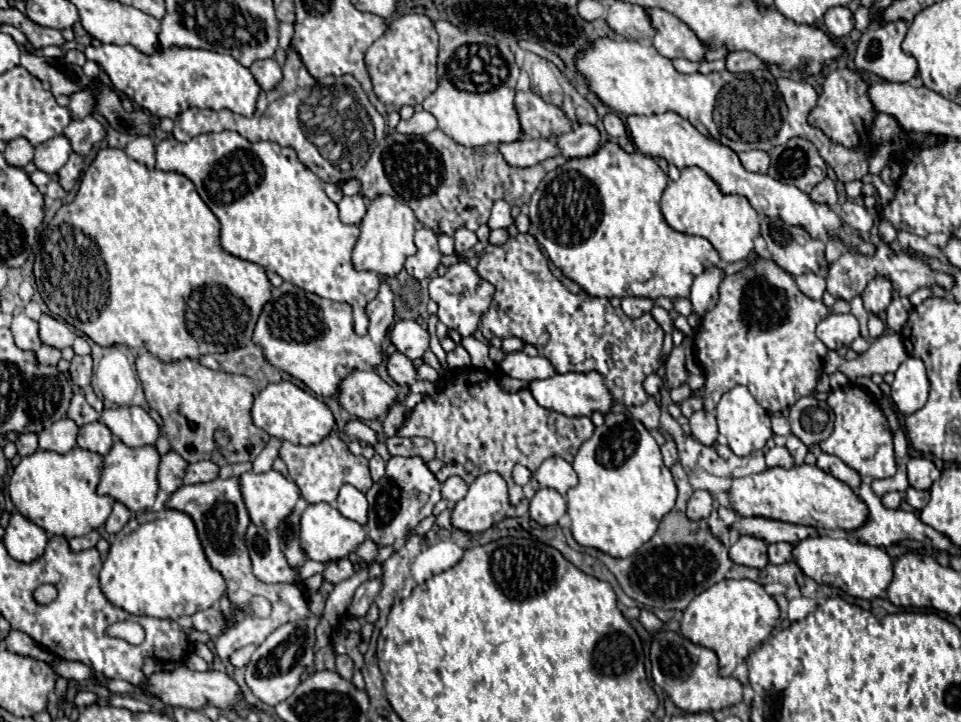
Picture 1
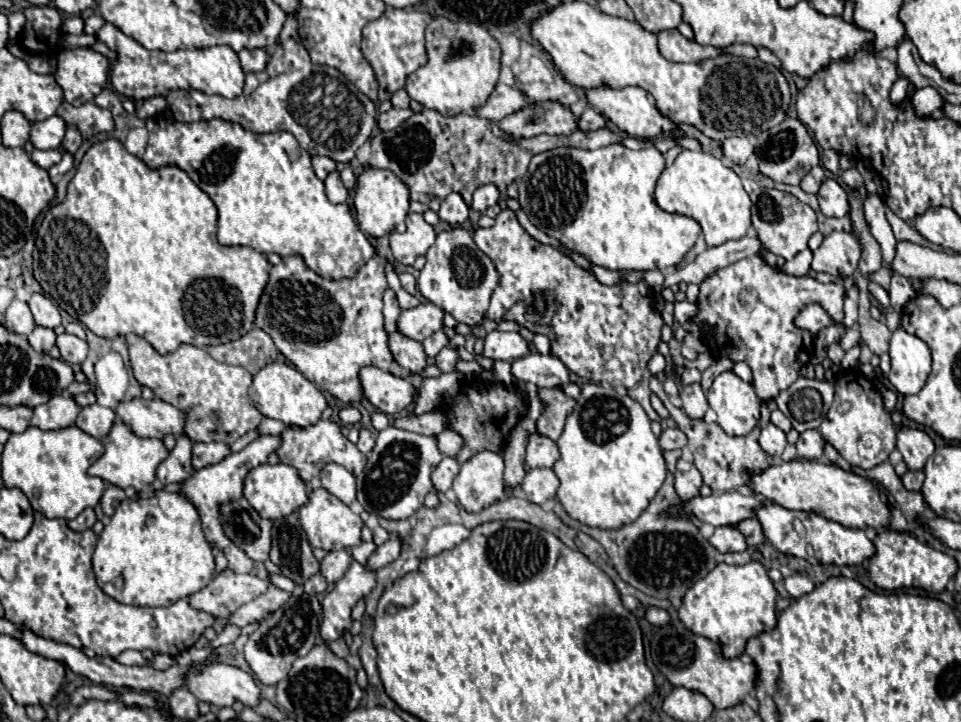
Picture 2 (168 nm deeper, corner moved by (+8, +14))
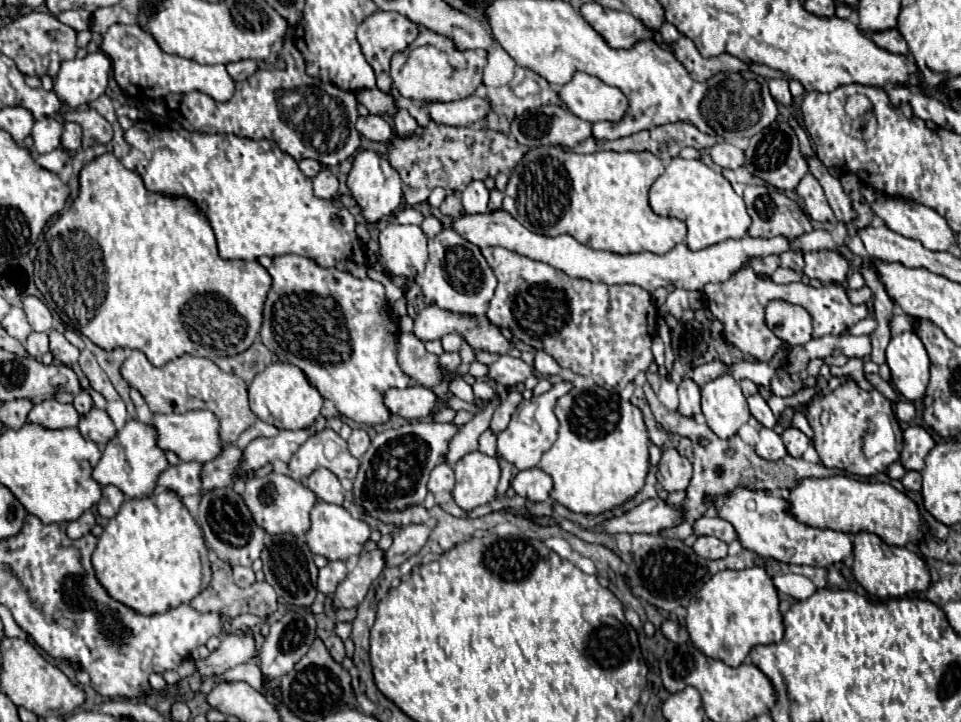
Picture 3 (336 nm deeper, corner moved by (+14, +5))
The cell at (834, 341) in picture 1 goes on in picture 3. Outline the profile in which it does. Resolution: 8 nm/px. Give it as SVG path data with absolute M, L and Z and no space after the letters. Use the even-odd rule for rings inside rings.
M772 300L766 306L766 326L790 346L806 344L812 340L812 318L802 306Z

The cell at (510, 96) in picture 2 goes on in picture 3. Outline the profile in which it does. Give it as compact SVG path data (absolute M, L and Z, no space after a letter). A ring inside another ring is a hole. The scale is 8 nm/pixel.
M470 96L458 102L424 102L422 108L428 110L430 120L446 126L470 126L482 122L490 110L486 98Z

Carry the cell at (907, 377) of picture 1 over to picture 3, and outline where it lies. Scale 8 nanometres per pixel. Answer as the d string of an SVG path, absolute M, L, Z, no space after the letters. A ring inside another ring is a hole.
M902 332L892 336L886 362L892 370L892 386L910 402L922 400L930 378L930 360L918 334Z

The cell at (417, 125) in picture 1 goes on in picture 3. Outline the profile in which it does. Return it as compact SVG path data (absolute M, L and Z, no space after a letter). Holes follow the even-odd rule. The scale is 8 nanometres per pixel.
M368 114L368 116L358 116L358 134L368 140L384 142L384 140L390 140L392 130L382 116Z

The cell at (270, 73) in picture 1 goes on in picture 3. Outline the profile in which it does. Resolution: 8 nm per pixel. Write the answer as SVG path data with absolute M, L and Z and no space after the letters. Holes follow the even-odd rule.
M238 60L232 64L226 64L226 70L234 80L246 80L258 70L258 66L254 60Z

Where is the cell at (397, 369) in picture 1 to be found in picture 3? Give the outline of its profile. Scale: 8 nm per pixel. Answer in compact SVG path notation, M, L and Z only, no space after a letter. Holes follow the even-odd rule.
M412 332L400 334L398 338L398 362L410 378L426 388L434 388L446 378L442 366L438 364L438 356L430 354L424 348L424 342L418 340Z

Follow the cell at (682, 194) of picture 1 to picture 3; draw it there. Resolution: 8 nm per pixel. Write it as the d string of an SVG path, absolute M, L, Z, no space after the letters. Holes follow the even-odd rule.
M672 158L664 174L650 186L650 206L660 216L676 216L688 228L686 240L690 250L702 250L728 238L742 238L750 228L744 198L738 196L730 182L700 160Z

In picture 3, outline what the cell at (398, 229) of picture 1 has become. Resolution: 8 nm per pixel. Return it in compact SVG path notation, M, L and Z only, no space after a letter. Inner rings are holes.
M360 150L356 154L356 158L352 160L352 170L348 174L348 188L368 222L376 222L384 216L392 216L402 202L402 182L398 172L390 166L384 154L378 154L374 150Z

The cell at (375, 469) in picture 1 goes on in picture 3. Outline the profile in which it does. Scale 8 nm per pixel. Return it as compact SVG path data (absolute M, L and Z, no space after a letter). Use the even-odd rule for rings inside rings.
M362 428L352 430L352 434L348 438L350 454L356 458L362 458L362 454L368 450L368 446L370 446L370 436L366 434L366 430L362 430Z

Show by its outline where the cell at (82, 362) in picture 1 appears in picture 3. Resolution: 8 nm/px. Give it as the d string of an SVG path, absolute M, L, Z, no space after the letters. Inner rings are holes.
M50 330L50 352L54 354L54 360L72 366L78 362L78 348L72 346L58 330Z

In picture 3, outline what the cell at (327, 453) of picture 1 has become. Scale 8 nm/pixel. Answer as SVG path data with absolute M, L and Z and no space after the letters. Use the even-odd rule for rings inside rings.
M324 428L308 438L288 462L288 470L294 480L306 480L318 468L328 468L340 480L354 480L358 466L360 460L348 452L346 440L342 440L332 428Z

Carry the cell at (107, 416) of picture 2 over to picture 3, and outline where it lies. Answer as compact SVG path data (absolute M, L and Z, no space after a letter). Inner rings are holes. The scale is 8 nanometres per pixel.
M92 408L88 414L80 416L78 430L82 432L84 438L96 442L98 446L104 446L116 434L116 426L110 420L108 412L106 410L98 410L98 408Z

